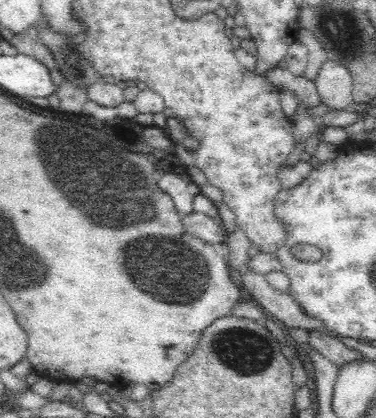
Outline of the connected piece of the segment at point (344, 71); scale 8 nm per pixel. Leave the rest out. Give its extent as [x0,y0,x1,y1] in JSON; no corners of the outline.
[315,60,353,110]

